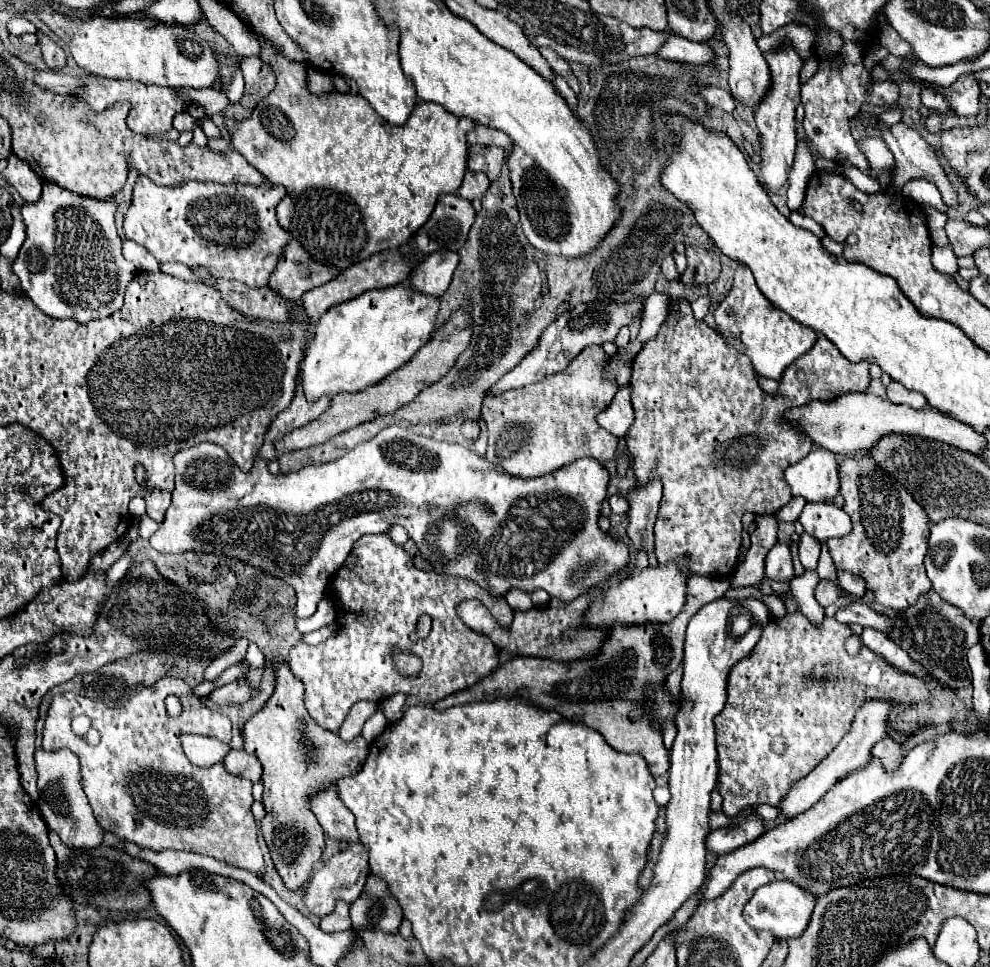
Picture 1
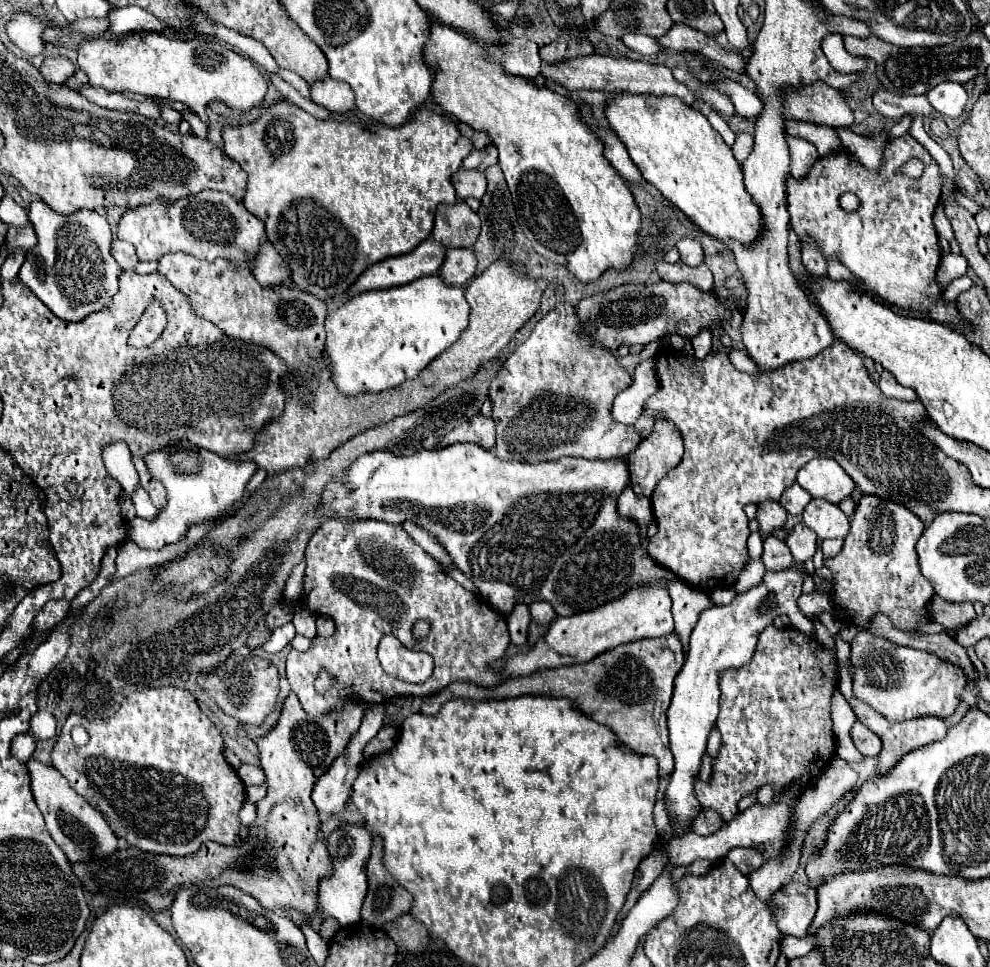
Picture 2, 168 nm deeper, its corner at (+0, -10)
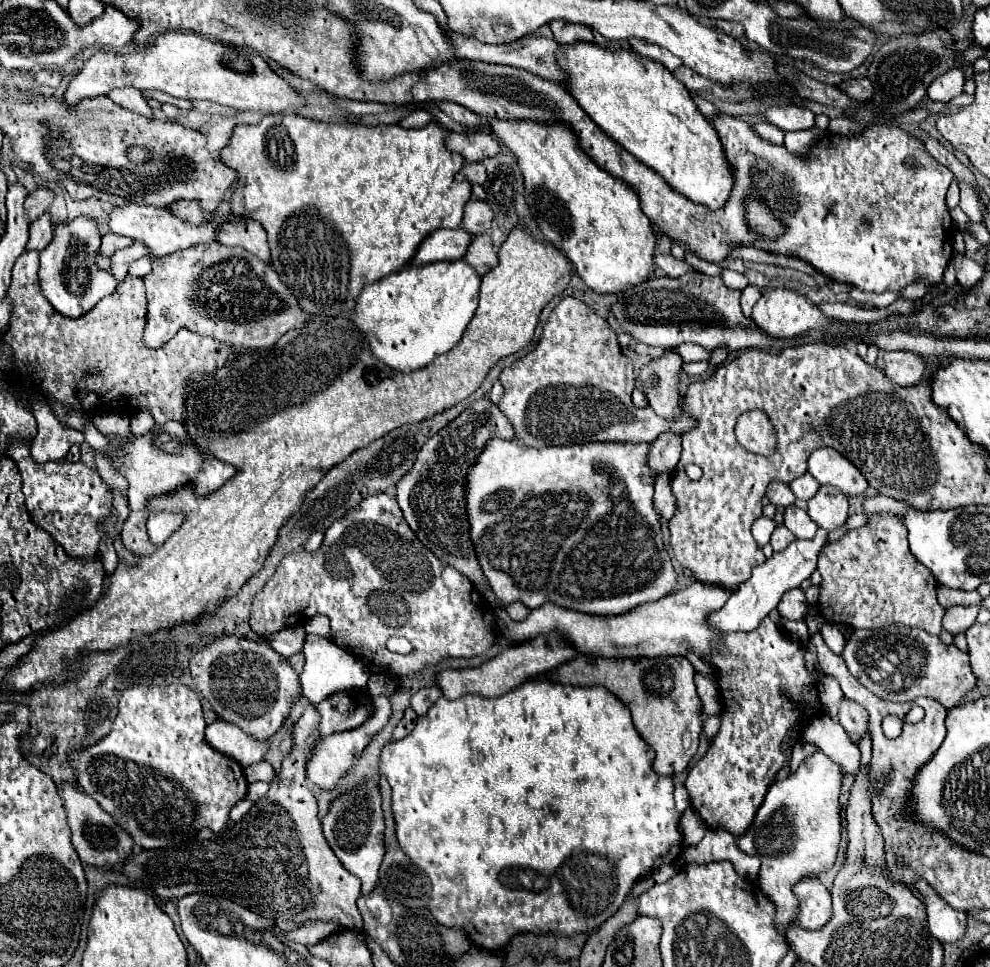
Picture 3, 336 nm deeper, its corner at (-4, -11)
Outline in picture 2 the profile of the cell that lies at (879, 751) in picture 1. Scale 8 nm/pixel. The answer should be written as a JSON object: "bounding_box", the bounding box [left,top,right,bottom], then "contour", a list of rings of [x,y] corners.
{"bounding_box":[850,720,882,756],"contour":[[[856,720],[854,726],[850,728],[850,736],[854,740],[854,746],[860,750],[860,754],[864,754],[864,756],[878,756],[878,750],[882,748],[882,742],[866,724]]]}

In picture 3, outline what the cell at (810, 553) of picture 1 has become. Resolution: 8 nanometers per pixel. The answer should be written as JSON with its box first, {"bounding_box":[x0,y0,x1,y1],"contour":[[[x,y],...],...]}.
{"bounding_box":[784,505,818,539],"contour":[[[796,505],[786,507],[784,527],[788,527],[796,539],[814,539],[818,531],[818,525],[808,517],[808,513]]]}

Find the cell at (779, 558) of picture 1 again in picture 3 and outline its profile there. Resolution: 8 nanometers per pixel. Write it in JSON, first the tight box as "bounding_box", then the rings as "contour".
{"bounding_box":[770,525,794,553],"contour":[[[782,525],[782,527],[778,527],[774,533],[772,533],[772,539],[770,539],[770,545],[772,545],[772,549],[778,553],[778,551],[782,551],[782,549],[786,549],[790,543],[794,541],[794,535],[790,535],[790,531]]]}

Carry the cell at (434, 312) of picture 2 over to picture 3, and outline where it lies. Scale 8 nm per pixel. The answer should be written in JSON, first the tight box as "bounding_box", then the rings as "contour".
{"bounding_box":[350,261,480,373],"contour":[[[460,261],[404,267],[364,287],[350,321],[368,341],[370,353],[390,369],[412,373],[456,347],[478,305],[480,275]]]}

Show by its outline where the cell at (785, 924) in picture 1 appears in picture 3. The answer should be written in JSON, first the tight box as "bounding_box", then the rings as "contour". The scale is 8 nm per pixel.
{"bounding_box":[794,877,832,931],"contour":[[[808,877],[796,885],[796,895],[800,903],[800,913],[794,919],[794,925],[816,931],[828,923],[832,917],[832,897],[830,891],[816,879]]]}

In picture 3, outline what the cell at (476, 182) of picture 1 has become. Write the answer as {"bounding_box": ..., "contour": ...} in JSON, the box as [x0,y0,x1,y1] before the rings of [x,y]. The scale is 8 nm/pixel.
{"bounding_box":[456,163,486,185],"contour":[[[464,163],[462,171],[456,177],[464,179],[464,181],[468,181],[472,185],[484,185],[484,181],[486,181],[486,169],[484,169],[482,163]]]}

